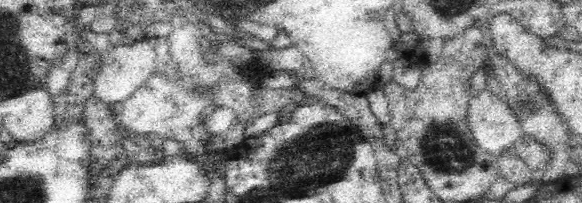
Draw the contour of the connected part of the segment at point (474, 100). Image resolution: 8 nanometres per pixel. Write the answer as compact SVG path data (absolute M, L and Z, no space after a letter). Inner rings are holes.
M490 88L481 89L469 100L468 124L479 147L487 149L489 154L498 157L502 152L513 150L514 142L524 132L520 121L506 103L501 94L496 94Z

